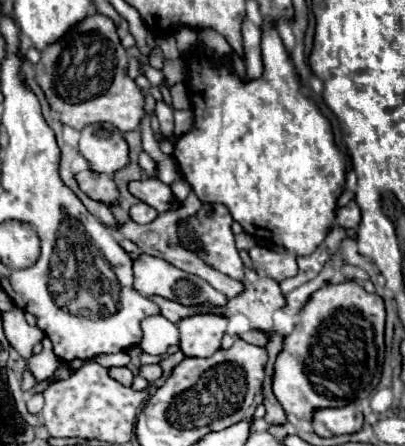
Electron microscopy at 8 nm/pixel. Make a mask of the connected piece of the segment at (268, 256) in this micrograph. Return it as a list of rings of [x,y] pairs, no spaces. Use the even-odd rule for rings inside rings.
[[[253,246],[249,250],[249,256],[259,270],[261,276],[273,278],[275,282],[283,282],[287,278],[297,276],[297,258],[289,252],[275,252],[267,246]]]

